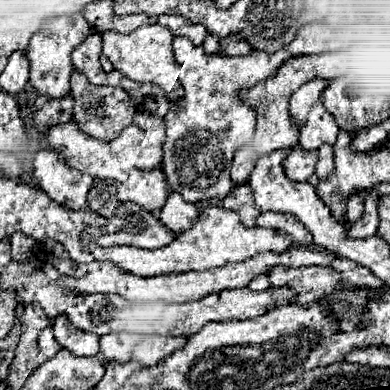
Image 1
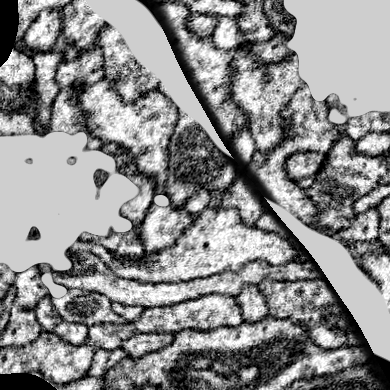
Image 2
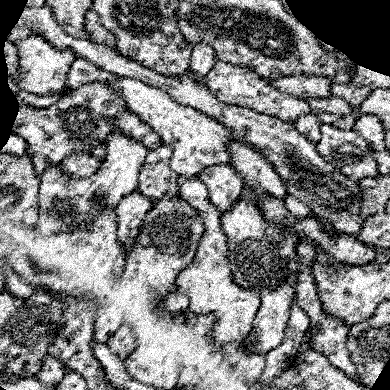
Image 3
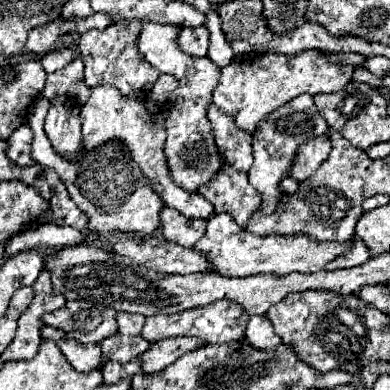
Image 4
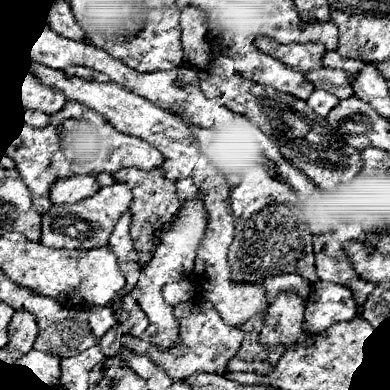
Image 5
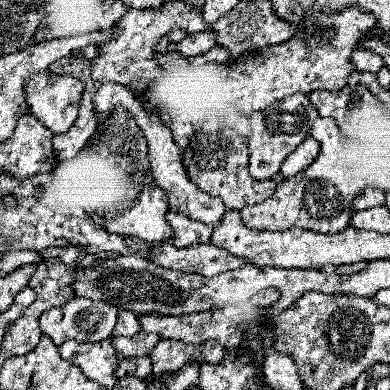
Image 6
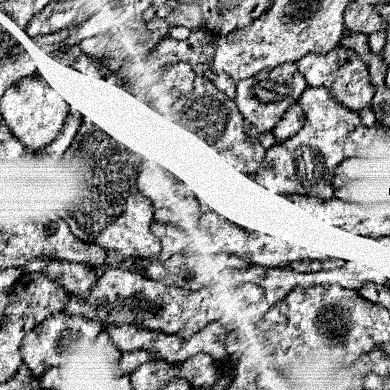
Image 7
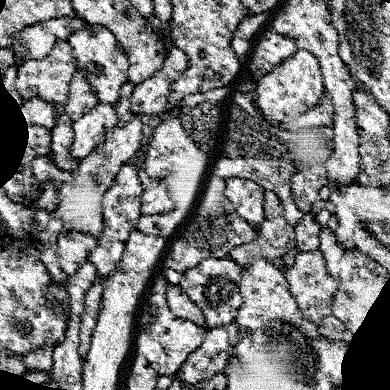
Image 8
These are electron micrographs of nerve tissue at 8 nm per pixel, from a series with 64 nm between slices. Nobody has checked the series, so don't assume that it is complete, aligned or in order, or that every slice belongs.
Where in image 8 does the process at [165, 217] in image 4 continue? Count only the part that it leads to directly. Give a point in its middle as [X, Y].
[158, 197]

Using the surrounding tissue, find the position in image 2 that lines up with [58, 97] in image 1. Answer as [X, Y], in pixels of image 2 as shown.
[84, 60]

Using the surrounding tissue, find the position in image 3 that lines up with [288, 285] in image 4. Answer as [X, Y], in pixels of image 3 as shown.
[156, 77]

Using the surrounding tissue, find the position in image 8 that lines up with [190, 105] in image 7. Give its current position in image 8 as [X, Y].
[218, 211]

